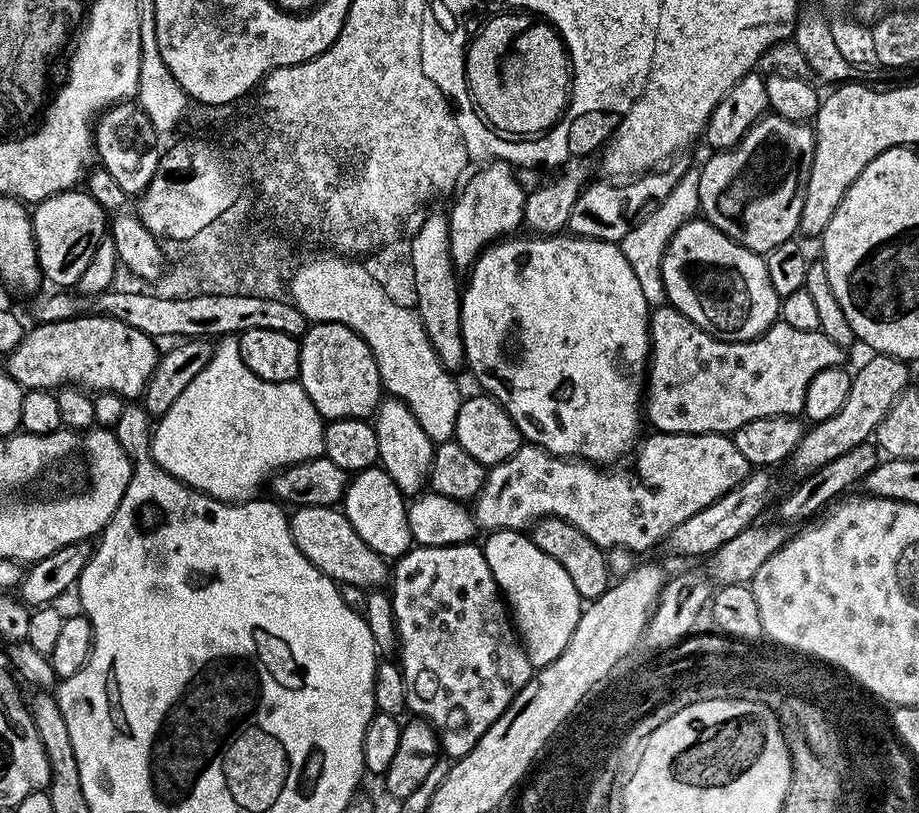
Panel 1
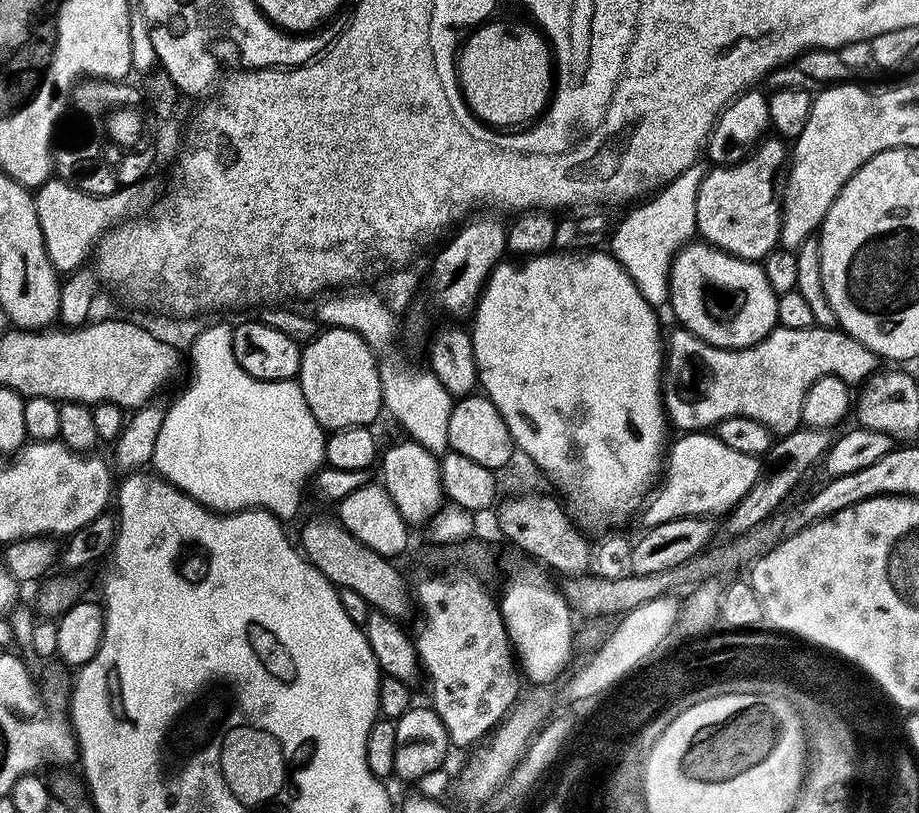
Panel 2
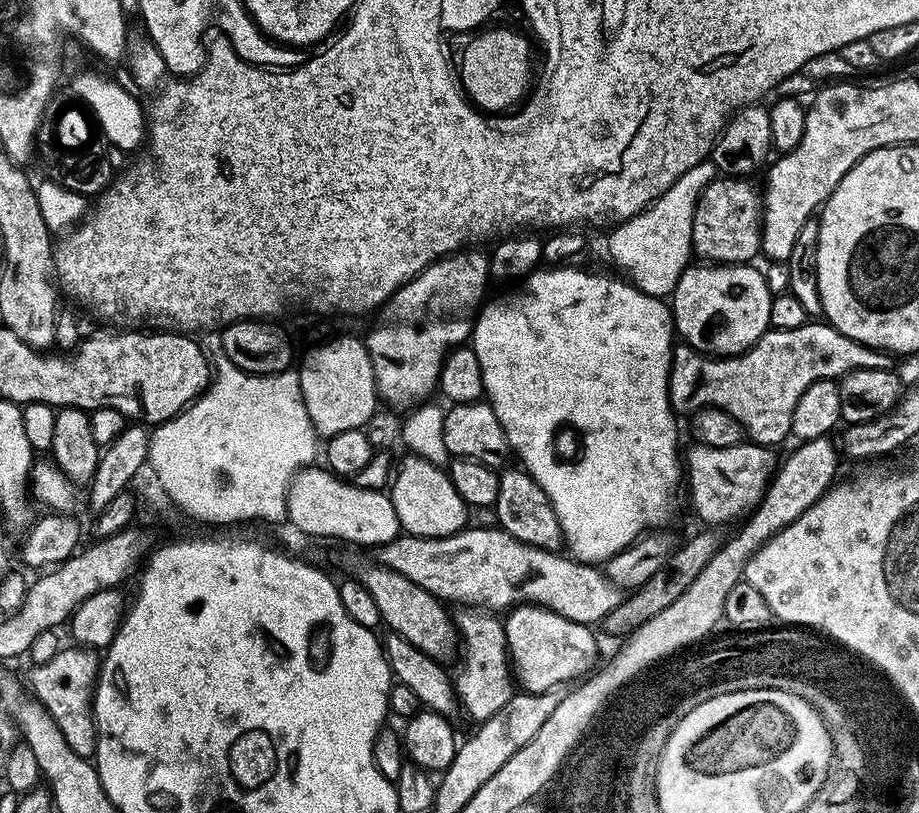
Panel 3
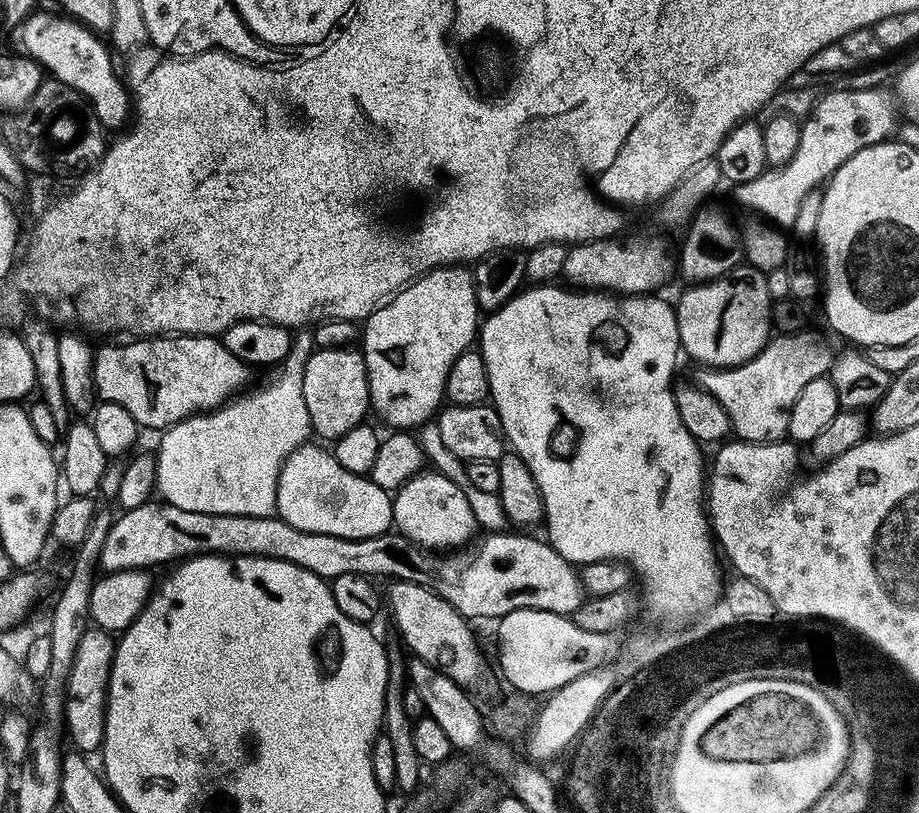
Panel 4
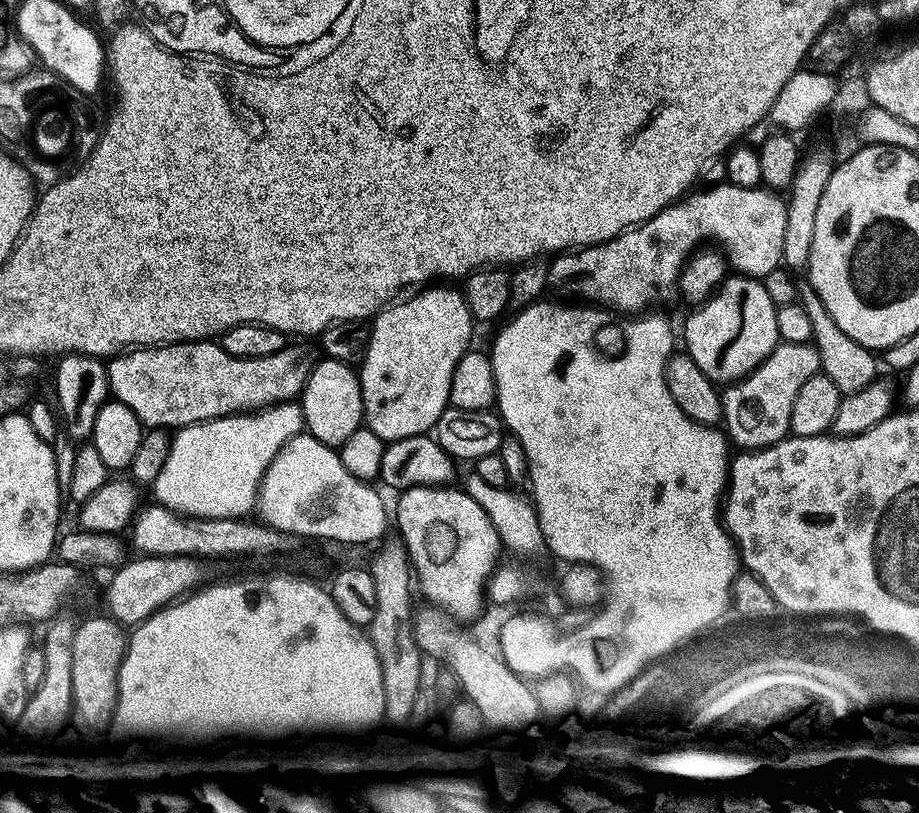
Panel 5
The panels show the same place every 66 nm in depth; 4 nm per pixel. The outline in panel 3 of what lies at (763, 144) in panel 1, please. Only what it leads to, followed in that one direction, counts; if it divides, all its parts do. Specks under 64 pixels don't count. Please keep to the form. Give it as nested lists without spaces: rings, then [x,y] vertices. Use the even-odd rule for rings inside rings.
[[[715,178],[704,188],[694,210],[693,253],[713,264],[747,264],[762,252],[762,196],[748,178]]]

